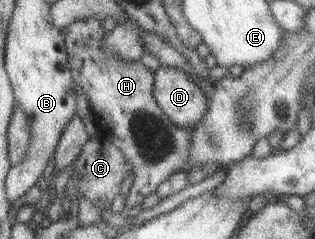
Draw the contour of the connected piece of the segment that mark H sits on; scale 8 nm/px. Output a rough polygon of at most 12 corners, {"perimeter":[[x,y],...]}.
{"perimeter":[[100,20],[63,31],[100,138],[133,182],[124,212],[174,172],[190,131],[152,98],[145,66],[105,56]]}

